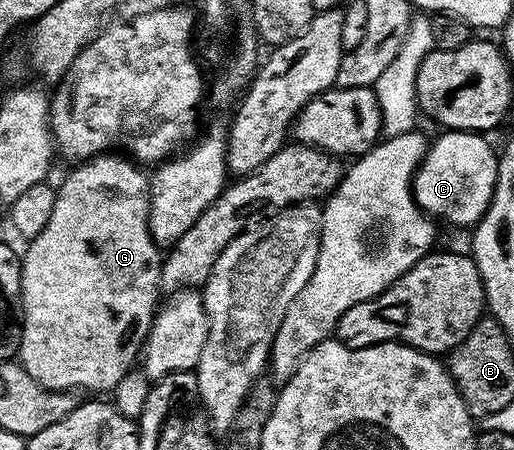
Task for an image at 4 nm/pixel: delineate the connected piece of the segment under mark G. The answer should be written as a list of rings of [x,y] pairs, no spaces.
[[[119,152],[98,154],[96,158],[88,158],[80,162],[67,174],[63,183],[58,183],[53,200],[53,212],[49,216],[49,224],[41,231],[41,236],[30,239],[26,243],[27,251],[21,254],[23,271],[21,272],[21,288],[23,289],[23,339],[19,345],[18,361],[41,384],[50,390],[107,390],[114,391],[117,380],[129,372],[140,357],[143,343],[147,341],[147,333],[151,331],[151,323],[155,320],[157,307],[160,305],[161,287],[159,284],[159,267],[161,250],[156,246],[149,232],[149,178],[142,174],[140,167],[130,157]]]

